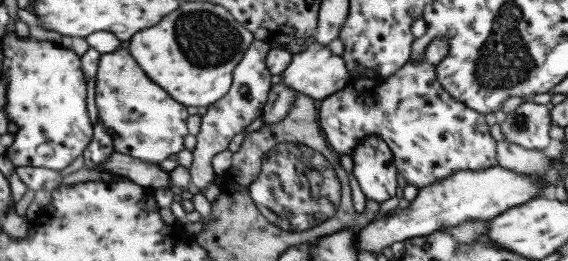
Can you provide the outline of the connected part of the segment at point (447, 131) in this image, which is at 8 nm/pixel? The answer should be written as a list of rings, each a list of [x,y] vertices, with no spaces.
[[[438,37],[428,44],[424,58],[420,56],[416,60],[408,61],[395,74],[385,78],[379,75],[374,78],[352,79],[340,91],[323,99],[318,121],[332,149],[340,155],[352,156],[356,145],[360,145],[366,137],[376,135],[384,139],[394,153],[397,175],[404,177],[408,185],[413,185],[418,190],[444,181],[456,171],[482,171],[496,167],[497,141],[490,134],[485,114],[470,109],[460,100],[455,100],[436,76],[436,65],[446,57],[448,48],[448,41],[444,37]]]

